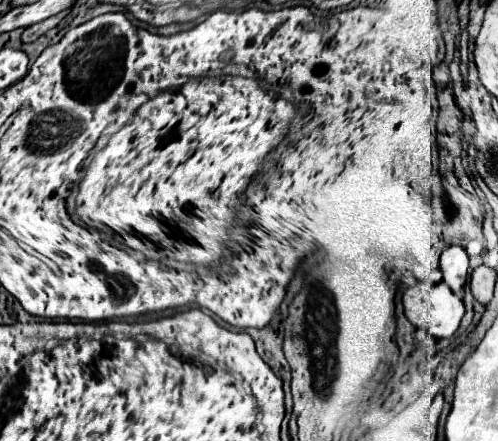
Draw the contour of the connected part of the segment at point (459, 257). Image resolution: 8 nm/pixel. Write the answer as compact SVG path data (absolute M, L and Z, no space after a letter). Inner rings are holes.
M452 245L440 255L440 271L444 275L444 283L452 289L460 299L464 297L464 283L468 279L468 255L462 247Z

